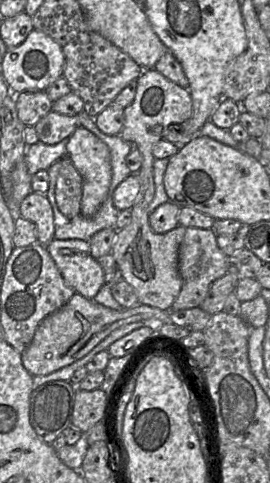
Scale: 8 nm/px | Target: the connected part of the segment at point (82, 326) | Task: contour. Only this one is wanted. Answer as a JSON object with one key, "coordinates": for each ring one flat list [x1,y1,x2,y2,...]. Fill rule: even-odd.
{"coordinates":[[74,293,64,306,40,322,32,341,21,353,22,364,32,376,47,375,83,358,119,327,134,322,156,325,167,321,170,321,169,311,156,307,138,304,131,308,114,310,79,293]]}

